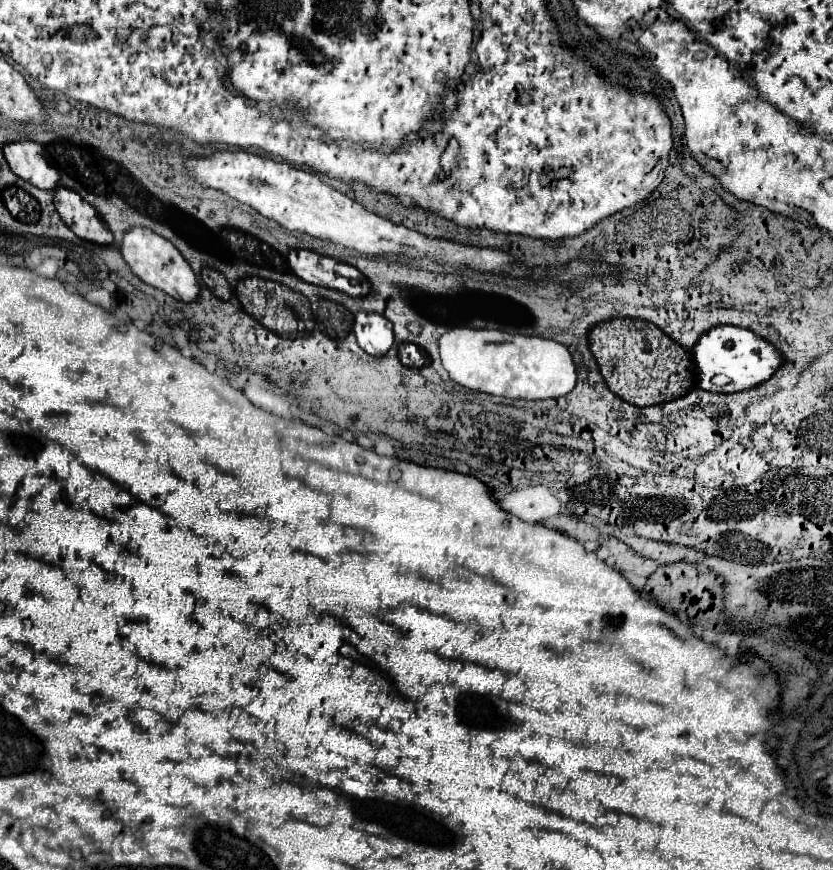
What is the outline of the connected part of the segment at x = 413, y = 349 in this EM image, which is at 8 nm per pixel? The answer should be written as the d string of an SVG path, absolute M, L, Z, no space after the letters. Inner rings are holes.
M401 343L399 345L399 359L405 367L413 367L413 369L419 369L423 365L429 363L429 359L425 357L425 353L421 353L421 349L413 343Z

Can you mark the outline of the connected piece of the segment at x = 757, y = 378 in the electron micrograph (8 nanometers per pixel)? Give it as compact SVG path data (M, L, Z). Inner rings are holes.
M717 325L705 331L691 347L691 361L695 367L697 385L701 389L721 391L721 393L733 393L733 391L755 387L757 383L769 379L781 365L781 357L769 341L761 339L753 331L731 327L731 325ZM713 375L725 375L729 383L723 389L715 389L715 385L711 383Z

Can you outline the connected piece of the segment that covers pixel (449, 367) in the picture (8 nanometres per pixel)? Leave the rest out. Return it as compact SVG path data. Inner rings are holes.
M455 327L439 337L439 351L443 367L455 383L489 395L527 401L557 399L567 395L577 381L575 363L567 347L535 335L515 335L499 329Z

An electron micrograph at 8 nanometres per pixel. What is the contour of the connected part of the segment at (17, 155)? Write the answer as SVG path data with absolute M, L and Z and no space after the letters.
M15 141L3 145L3 155L15 175L35 183L39 189L53 189L59 183L57 169L47 163L45 149L35 141Z

